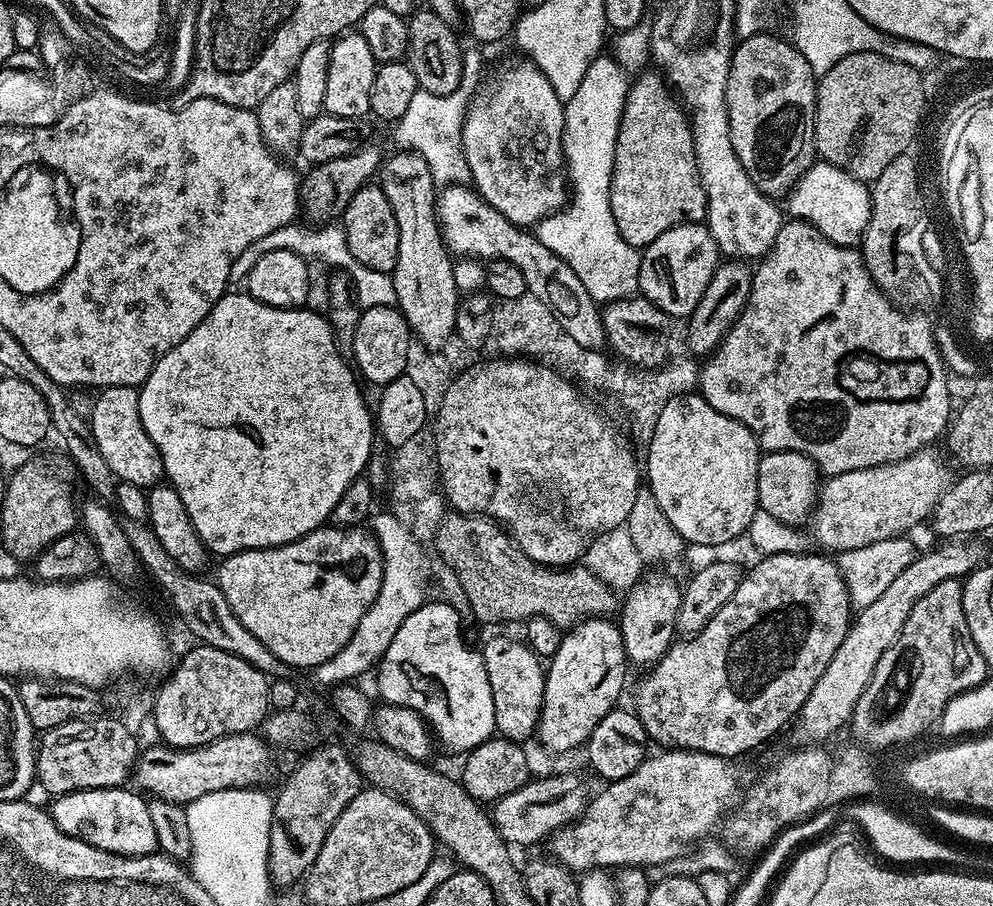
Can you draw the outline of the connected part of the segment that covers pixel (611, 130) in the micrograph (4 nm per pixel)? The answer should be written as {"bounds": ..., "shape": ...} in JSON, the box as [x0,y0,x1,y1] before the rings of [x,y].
{"bounds":[534,54,641,306],"shape":[[[601,54],[594,62],[590,62],[590,70],[586,70],[574,98],[564,101],[564,159],[570,173],[570,203],[556,215],[547,216],[534,228],[534,234],[542,246],[554,250],[554,254],[558,254],[558,258],[562,258],[562,262],[566,262],[570,270],[582,278],[582,286],[590,290],[590,298],[594,298],[600,306],[631,297],[640,286],[641,253],[630,247],[622,234],[618,234],[618,226],[610,210],[614,150],[629,87],[629,73],[611,55]]]}

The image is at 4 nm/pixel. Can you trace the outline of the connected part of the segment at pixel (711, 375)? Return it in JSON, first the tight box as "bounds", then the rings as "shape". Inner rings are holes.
{"bounds":[699,219,954,477],"shape":[[[789,219],[781,223],[778,238],[767,256],[755,265],[750,298],[742,314],[724,336],[720,347],[701,367],[699,395],[703,396],[706,402],[710,402],[714,410],[734,418],[740,424],[745,424],[754,433],[757,444],[764,452],[800,452],[804,456],[809,456],[825,477],[846,474],[850,470],[876,468],[879,464],[893,464],[927,449],[931,440],[936,440],[939,436],[941,439],[954,412],[954,403],[952,404],[951,398],[948,397],[950,376],[936,344],[934,324],[924,316],[927,315],[905,314],[897,308],[872,280],[872,275],[864,265],[863,255],[855,247],[843,248],[842,245],[827,240],[814,225],[804,220]]]}

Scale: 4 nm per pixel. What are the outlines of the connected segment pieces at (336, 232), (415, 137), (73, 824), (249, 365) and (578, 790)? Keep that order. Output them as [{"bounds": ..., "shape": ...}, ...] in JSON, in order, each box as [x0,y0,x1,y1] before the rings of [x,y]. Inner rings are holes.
[{"bounds":[229,223,396,309],"shape":[[[300,223],[287,224],[270,234],[266,234],[266,238],[258,238],[258,242],[250,242],[250,246],[246,246],[246,250],[242,250],[242,254],[238,254],[238,258],[234,258],[234,266],[230,266],[229,285],[243,285],[250,274],[250,270],[254,270],[254,262],[258,262],[258,258],[262,258],[262,254],[270,254],[270,250],[290,250],[309,262],[317,260],[318,263],[325,264],[328,268],[345,268],[348,271],[349,277],[347,276],[347,279],[350,281],[355,303],[361,309],[396,304],[394,282],[391,275],[378,270],[370,270],[366,266],[359,264],[354,258],[354,254],[350,254],[350,246],[344,237],[343,227],[312,226],[316,228],[307,228],[306,225]]]},{"bounds":[395,47,484,185],"shape":[[[479,47],[467,49],[462,62],[462,78],[450,94],[430,94],[416,91],[406,114],[395,121],[396,140],[401,149],[422,154],[426,158],[426,166],[430,166],[430,174],[437,185],[467,185],[471,181],[470,166],[466,162],[466,154],[462,146],[462,130],[464,115],[468,113],[468,103],[472,101],[482,84],[484,72],[484,56]]]},{"bounds":[50,786,157,856],"shape":[[[128,786],[95,788],[94,790],[68,792],[64,796],[57,796],[50,804],[52,821],[68,836],[84,840],[90,846],[103,852],[113,852],[115,856],[153,855],[157,851],[157,846],[154,838],[154,826],[150,822],[149,801],[139,791],[129,788]]]},{"bounds":[139,291,374,557],"shape":[[[229,291],[185,340],[161,356],[139,389],[142,426],[146,426],[146,434],[150,434],[154,446],[158,446],[167,483],[178,490],[178,498],[182,498],[186,505],[186,514],[190,514],[190,522],[194,522],[198,538],[202,538],[209,553],[216,555],[217,552],[217,557],[232,556],[236,552],[255,548],[277,548],[310,534],[331,517],[334,505],[338,498],[342,498],[346,486],[361,479],[362,473],[367,469],[374,443],[374,416],[370,404],[364,401],[364,396],[360,393],[361,381],[357,373],[350,367],[349,361],[339,354],[329,321],[310,309],[308,306],[275,308],[258,302],[243,291]]]},{"bounds":[491,772,590,846],"shape":[[[572,772],[536,779],[529,779],[527,784],[514,790],[514,794],[506,794],[506,798],[495,801],[491,809],[492,821],[509,846],[547,841],[553,834],[579,820],[590,803],[590,791],[583,778]]]}]

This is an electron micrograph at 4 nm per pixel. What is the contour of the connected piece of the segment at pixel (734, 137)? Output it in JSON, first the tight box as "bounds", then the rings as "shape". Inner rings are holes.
{"bounds":[726,30,818,198],"shape":[[[764,30],[757,31],[754,36],[743,37],[732,49],[732,61],[726,78],[726,110],[730,122],[730,142],[734,142],[734,154],[738,154],[738,162],[742,162],[754,186],[758,186],[758,190],[773,198],[780,198],[791,192],[792,187],[817,159],[814,118],[818,78],[810,70],[810,62],[806,62],[795,44],[784,40],[779,40]]]}

